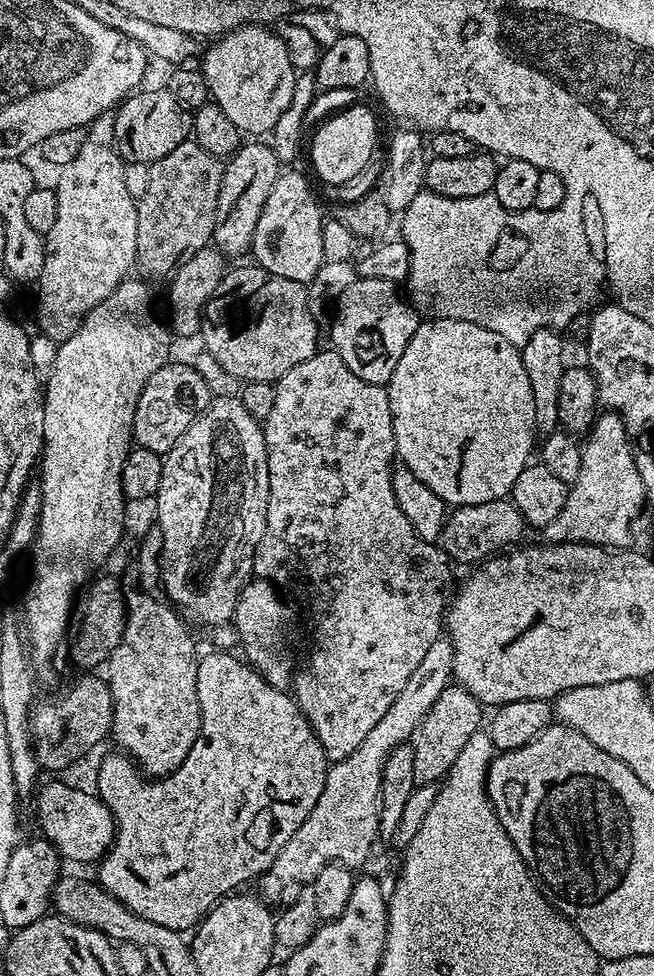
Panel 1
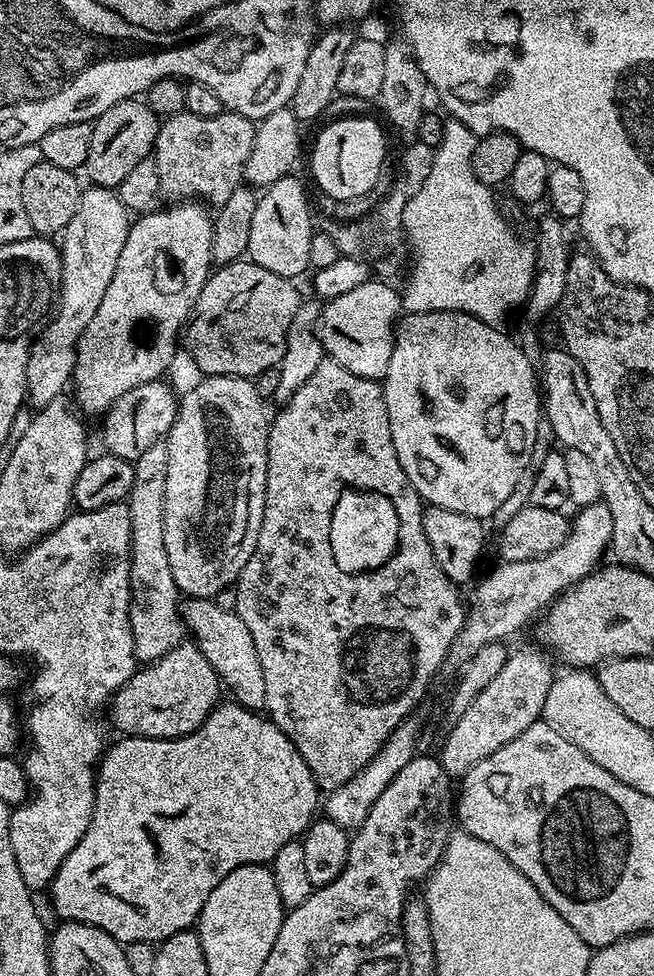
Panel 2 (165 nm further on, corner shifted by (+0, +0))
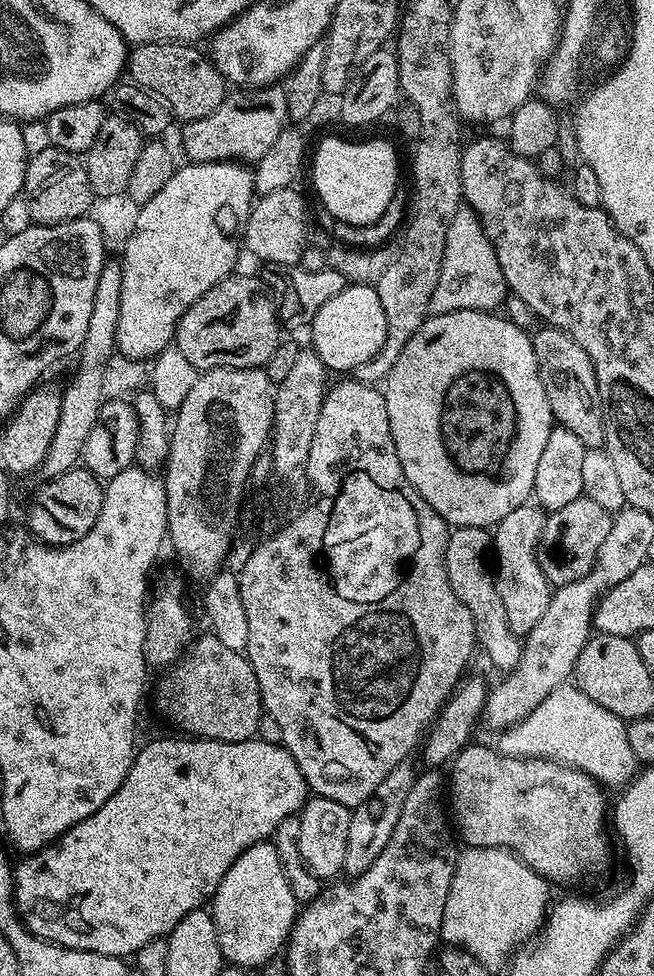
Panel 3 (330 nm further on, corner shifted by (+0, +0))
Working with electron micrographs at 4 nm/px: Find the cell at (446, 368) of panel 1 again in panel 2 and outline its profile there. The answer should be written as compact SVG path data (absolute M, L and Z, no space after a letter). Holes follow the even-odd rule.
M414 312L405 315L395 329L390 362L382 377L382 387L398 462L402 462L402 470L406 470L406 478L410 478L421 501L431 506L442 506L446 510L458 510L458 514L491 518L498 506L506 502L506 498L513 492L522 470L526 470L538 424L542 419L542 392L538 387L538 374L523 347L515 339L512 341L504 330L490 326L465 312Z

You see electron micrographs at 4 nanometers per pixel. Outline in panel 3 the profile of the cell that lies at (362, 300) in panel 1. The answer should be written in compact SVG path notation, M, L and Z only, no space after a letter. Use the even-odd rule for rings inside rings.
M349 283L342 290L342 294L330 298L330 302L326 302L326 306L322 306L322 310L318 310L318 314L314 314L310 331L312 331L311 347L322 358L325 368L333 373L351 373L358 366L362 366L362 362L374 358L374 354L378 354L378 350L382 350L382 346L386 342L386 313L382 310L382 302L378 302L375 287L371 284Z

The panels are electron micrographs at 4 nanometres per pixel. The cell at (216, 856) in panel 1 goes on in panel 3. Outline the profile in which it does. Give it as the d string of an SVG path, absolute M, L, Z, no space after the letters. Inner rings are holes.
M184 738L188 740L152 740L148 745L141 747L137 751L136 757L132 760L132 765L128 771L128 776L122 782L122 786L118 786L118 790L101 806L94 814L90 814L90 818L86 818L82 822L78 822L70 830L66 830L59 840L48 845L47 848L41 848L39 852L33 852L25 855L24 860L14 868L14 903L17 913L24 925L31 930L35 936L40 936L44 940L49 940L51 944L61 944L64 948L73 948L74 950L82 950L83 952L93 952L94 954L106 954L107 956L131 957L142 946L146 946L146 942L151 940L159 940L167 937L168 933L174 930L174 926L178 926L178 922L182 922L182 918L186 918L186 914L193 912L195 908L204 908L216 895L218 886L222 882L222 878L226 874L226 870L230 870L230 866L234 866L234 862L239 856L250 846L267 841L269 837L275 833L278 822L282 822L282 818L294 816L304 807L310 796L308 783L304 781L302 770L298 770L298 762L294 762L292 755L280 744L271 744L259 738L251 740L243 740L242 742L222 742L221 740L205 740L203 738Z

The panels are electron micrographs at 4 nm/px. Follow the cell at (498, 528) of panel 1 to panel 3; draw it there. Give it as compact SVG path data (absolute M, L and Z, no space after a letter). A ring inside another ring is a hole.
M579 496L574 502L562 506L544 521L544 534L536 547L536 557L542 566L542 574L553 586L578 582L594 566L598 546L610 534L613 513L602 510L598 502L590 502L588 496Z

